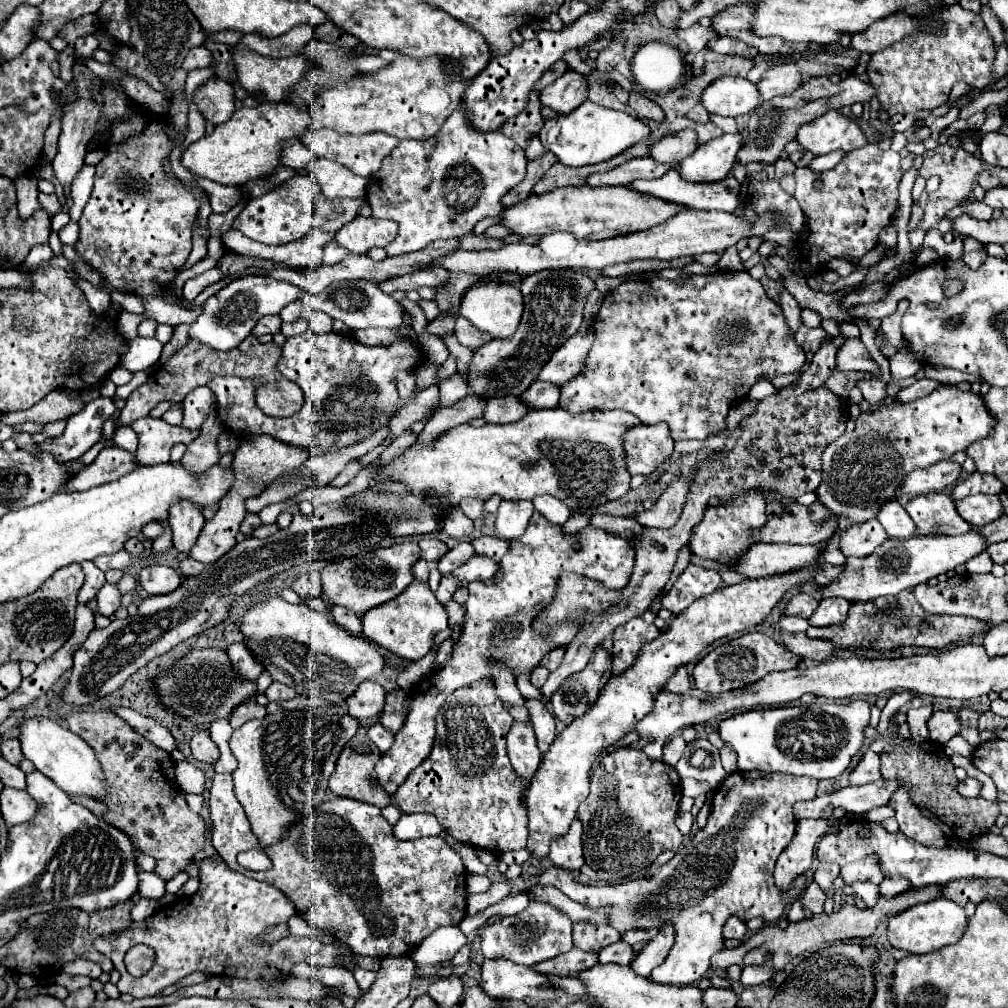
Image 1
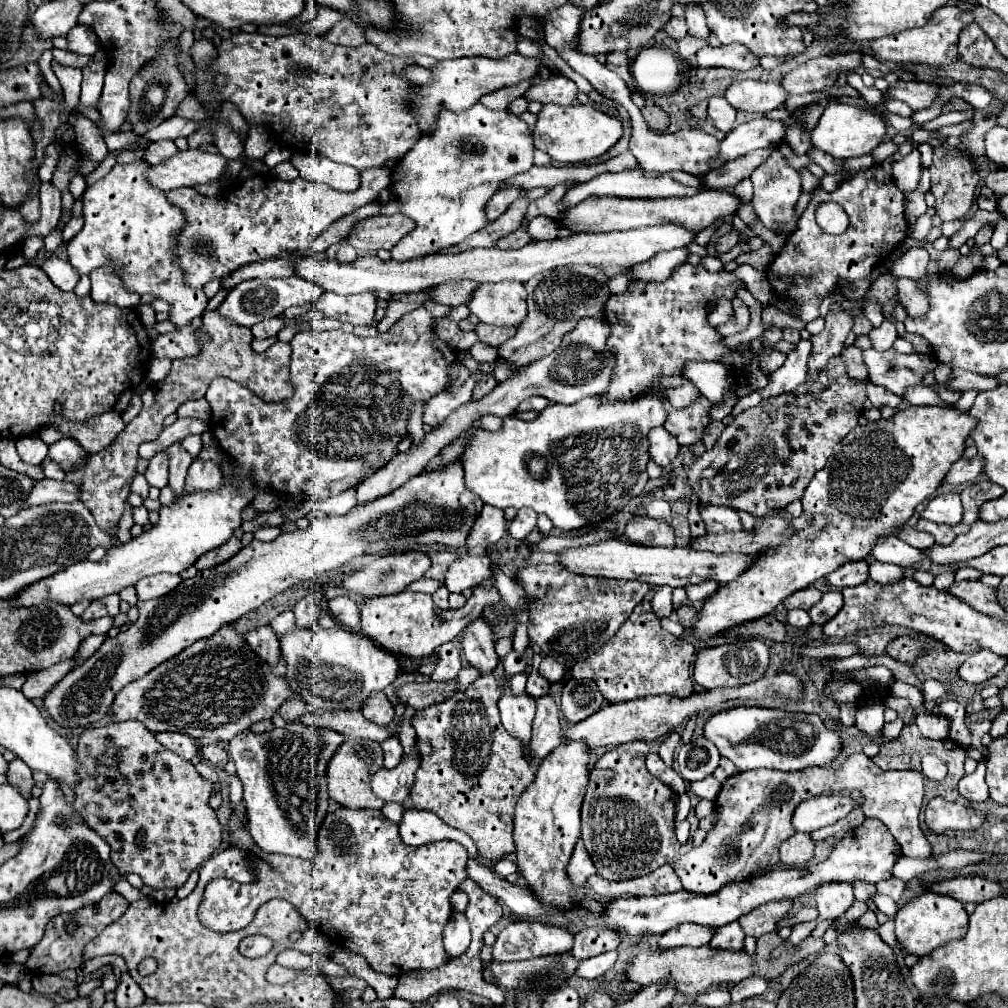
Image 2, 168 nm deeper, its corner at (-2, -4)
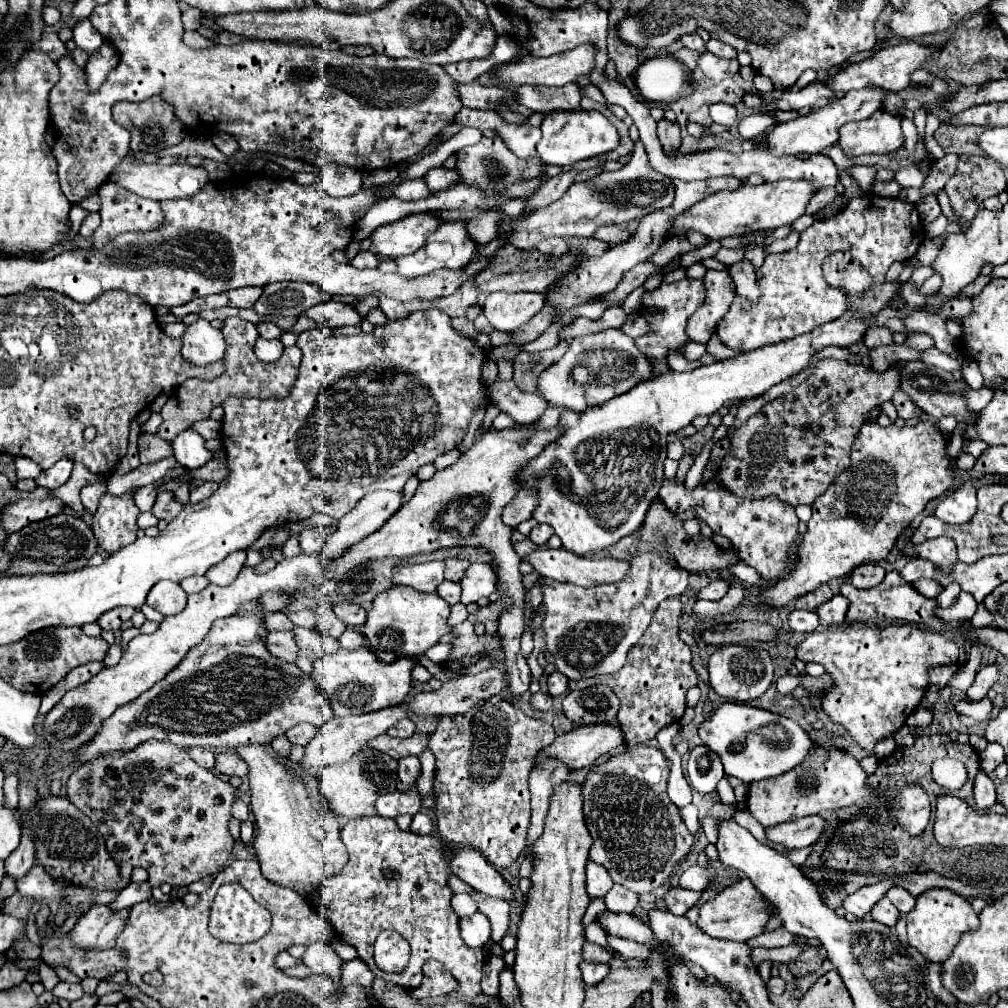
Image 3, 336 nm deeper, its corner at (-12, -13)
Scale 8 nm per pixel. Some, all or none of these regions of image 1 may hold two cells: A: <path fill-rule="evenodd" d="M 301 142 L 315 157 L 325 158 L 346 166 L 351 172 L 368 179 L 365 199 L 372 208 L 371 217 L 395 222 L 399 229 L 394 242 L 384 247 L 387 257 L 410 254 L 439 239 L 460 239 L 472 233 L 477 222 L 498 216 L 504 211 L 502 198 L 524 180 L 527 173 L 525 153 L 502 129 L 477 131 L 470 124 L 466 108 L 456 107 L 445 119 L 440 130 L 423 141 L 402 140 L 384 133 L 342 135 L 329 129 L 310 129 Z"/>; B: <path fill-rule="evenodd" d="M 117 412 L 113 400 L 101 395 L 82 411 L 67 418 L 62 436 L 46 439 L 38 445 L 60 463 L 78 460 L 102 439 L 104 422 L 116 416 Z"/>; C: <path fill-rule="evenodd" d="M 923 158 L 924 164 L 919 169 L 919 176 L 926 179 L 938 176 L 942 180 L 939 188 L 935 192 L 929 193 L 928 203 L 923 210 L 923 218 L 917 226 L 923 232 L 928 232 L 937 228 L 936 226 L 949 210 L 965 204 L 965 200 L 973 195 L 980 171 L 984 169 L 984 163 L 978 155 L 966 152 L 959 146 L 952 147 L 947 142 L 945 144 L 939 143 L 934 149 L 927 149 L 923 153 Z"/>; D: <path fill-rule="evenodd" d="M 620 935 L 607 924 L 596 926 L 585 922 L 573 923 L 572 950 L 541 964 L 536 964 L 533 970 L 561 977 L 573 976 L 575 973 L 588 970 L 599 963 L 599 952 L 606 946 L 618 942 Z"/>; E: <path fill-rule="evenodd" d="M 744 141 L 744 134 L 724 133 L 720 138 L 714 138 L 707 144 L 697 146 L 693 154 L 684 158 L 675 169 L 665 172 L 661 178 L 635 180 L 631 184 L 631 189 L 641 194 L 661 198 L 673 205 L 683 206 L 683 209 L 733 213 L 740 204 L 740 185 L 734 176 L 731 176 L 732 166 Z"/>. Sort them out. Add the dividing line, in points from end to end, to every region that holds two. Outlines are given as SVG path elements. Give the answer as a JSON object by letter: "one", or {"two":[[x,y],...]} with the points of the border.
{"A":{"two":[[399,141],[381,161],[379,168],[368,179]]},"B":"one","C":"one","D":{"two":[[573,947],[586,951],[598,953]]},"E":{"two":[[676,167],[678,173],[685,180],[695,182],[718,181],[728,174],[730,175]]}}

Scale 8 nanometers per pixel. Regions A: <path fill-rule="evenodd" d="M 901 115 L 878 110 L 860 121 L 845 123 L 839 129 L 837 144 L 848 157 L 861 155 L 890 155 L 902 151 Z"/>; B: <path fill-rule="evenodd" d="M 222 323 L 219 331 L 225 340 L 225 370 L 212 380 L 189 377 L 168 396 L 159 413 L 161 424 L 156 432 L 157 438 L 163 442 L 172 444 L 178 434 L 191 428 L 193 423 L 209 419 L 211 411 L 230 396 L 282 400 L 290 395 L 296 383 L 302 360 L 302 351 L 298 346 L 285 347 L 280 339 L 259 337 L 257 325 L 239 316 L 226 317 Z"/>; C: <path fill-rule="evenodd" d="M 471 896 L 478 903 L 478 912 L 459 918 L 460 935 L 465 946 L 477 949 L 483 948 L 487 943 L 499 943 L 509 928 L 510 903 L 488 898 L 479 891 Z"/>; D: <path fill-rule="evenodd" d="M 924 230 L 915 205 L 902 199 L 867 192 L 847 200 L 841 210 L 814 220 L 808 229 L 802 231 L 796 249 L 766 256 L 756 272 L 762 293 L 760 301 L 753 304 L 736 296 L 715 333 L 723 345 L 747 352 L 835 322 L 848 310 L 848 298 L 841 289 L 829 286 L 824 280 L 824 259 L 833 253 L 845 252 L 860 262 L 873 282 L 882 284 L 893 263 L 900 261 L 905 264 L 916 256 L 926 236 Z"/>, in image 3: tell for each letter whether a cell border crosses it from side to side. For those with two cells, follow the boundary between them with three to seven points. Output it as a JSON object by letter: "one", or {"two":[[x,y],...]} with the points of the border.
{"A":"one","B":{"two":[[259,337],[254,343],[254,352],[267,362],[275,361],[285,347]]},"C":{"two":[[478,912],[481,912],[488,919],[490,939],[492,941]]},"D":"one"}

